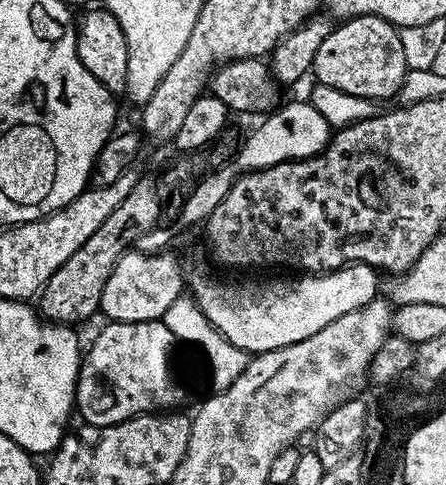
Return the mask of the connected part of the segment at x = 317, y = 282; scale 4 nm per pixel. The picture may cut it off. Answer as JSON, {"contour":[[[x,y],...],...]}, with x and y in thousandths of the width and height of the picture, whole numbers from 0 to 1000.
{"contour":[[[771,546],[738,563],[655,571],[655,579],[455,579],[433,598],[433,610],[504,699],[558,732],[578,732],[711,691],[747,658],[816,637],[843,619],[850,596],[843,557],[830,546]]]}

